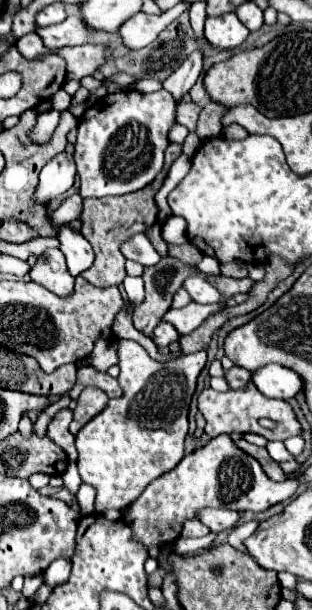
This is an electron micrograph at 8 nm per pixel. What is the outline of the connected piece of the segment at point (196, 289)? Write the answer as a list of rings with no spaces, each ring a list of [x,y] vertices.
[[[190,276],[184,280],[184,290],[190,294],[190,298],[194,302],[200,304],[212,304],[212,302],[220,302],[220,294],[214,286],[210,286],[202,276]]]

